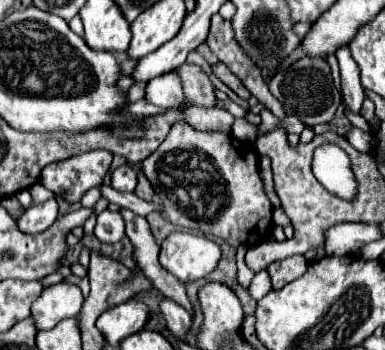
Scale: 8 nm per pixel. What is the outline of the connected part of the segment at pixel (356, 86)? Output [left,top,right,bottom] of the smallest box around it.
[336,45,366,113]

